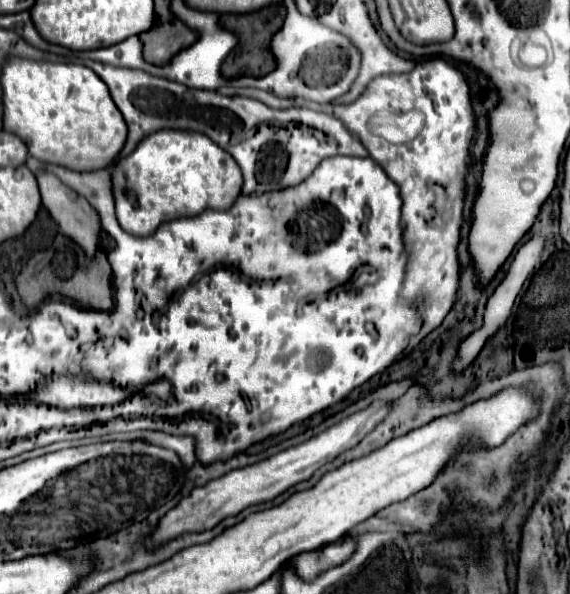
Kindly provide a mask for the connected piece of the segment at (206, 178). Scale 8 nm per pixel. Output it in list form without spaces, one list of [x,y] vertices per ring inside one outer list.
[[[159,131],[145,137],[135,153],[111,167],[111,177],[119,225],[135,237],[149,237],[159,225],[205,209],[227,211],[243,187],[241,169],[229,153],[205,135],[185,131]]]

